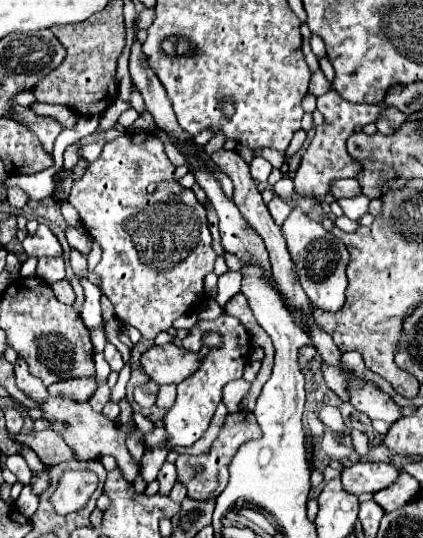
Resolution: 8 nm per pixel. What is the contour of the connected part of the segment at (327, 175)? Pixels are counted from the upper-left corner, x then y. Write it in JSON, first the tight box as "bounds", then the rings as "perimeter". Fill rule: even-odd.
{"bounds":[295,90,381,198],"perimeter":[[[335,90],[325,92],[323,96],[317,98],[317,110],[323,114],[325,122],[321,126],[317,126],[317,132],[303,156],[303,162],[295,174],[295,188],[301,196],[309,196],[309,198],[317,198],[317,196],[327,196],[327,186],[333,180],[339,178],[355,178],[355,174],[359,174],[359,164],[349,158],[345,142],[347,138],[355,132],[357,126],[365,126],[365,124],[375,123],[381,116],[381,106],[377,104],[351,104],[347,100],[343,100]]]}

